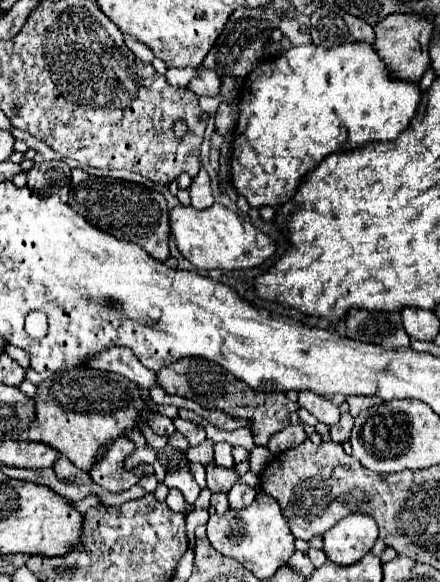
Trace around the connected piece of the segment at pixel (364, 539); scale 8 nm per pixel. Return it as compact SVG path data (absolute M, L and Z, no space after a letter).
M350 514L324 534L324 552L330 562L350 566L370 552L376 538L378 526L374 518L366 514Z

